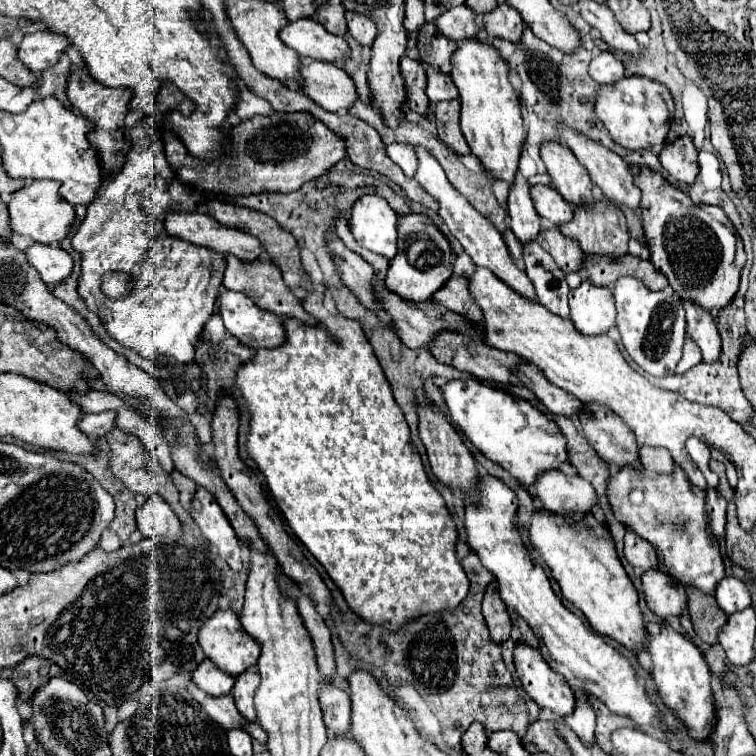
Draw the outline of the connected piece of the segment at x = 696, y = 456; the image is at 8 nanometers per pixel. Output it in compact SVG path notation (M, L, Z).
M689 438L689 454L691 454L691 458L693 458L693 462L699 466L699 470L701 472L711 472L709 470L709 460L711 460L711 452L709 452L709 448L699 440L699 438Z

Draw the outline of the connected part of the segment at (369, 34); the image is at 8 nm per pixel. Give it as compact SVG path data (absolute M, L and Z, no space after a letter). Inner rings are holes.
M345 12L345 18L347 18L347 26L349 26L349 34L365 48L371 48L373 40L375 40L375 34L377 34L377 28L375 24L365 18L363 14L357 14L357 12Z

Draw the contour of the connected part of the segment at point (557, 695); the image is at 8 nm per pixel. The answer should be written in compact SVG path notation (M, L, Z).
M517 644L515 646L515 668L517 668L517 676L521 680L523 690L529 694L529 698L543 710L551 710L555 716L565 718L569 714L573 714L575 710L575 696L573 690L567 686L567 682L561 678L561 674L555 674L547 662L543 660L543 656L539 654L539 650L531 650L529 646Z

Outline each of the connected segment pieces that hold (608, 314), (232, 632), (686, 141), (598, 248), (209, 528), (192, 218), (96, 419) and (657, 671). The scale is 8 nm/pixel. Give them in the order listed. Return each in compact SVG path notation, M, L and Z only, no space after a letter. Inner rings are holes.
M583 280L579 288L569 294L571 320L575 328L585 336L607 334L615 322L615 300L609 288L597 288Z
M217 610L201 626L199 644L201 644L203 652L207 654L207 658L211 662L215 662L215 666L219 666L219 670L223 670L225 674L231 674L233 678L237 678L239 674L243 674L249 668L255 668L257 658L261 656L261 646L243 630L243 626L233 610Z
M683 136L673 144L665 144L659 154L659 162L667 170L669 178L681 186L689 186L697 178L697 148L689 136Z
M597 202L597 206L593 206L589 210L575 208L573 220L559 226L559 230L563 232L563 236L577 240L585 254L603 254L603 256L607 254L607 256L613 256L613 258L621 258L623 254L627 254L629 232L627 232L625 216L623 216L621 208L615 206L613 202Z
M197 488L195 496L191 500L191 516L193 516L195 524L199 526L203 538L209 536L209 542L213 546L217 546L221 558L231 566L231 570L241 571L242 561L239 558L241 542L239 542L235 530L231 528L227 516L223 514L219 504L207 490Z
M199 212L167 214L165 232L221 254L235 254L241 260L255 260L263 254L261 242L255 240L251 234L221 226L215 218Z
M115 412L85 414L77 424L89 438L101 438L115 428Z
M663 622L659 624L659 634L647 632L645 652L653 660L651 676L667 708L671 708L685 722L685 726L689 728L695 740L709 740L711 730L707 726L709 720L715 720L715 706L713 706L713 692L711 692L711 672L699 648L693 642L689 642L677 630L677 626Z

